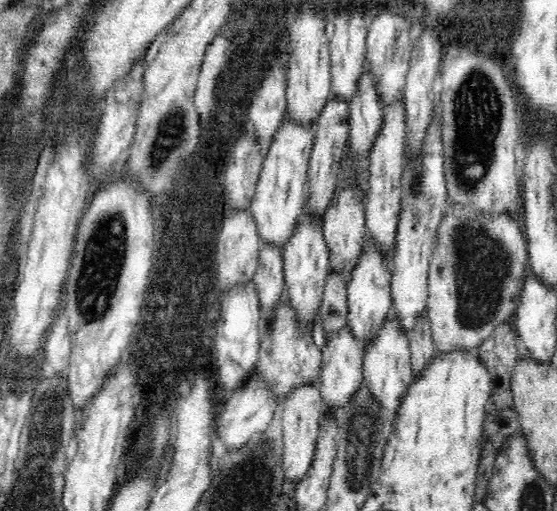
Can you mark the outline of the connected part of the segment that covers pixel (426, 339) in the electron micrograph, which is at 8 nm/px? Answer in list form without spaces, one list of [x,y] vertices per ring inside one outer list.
[[[423,311],[420,317],[417,317],[412,331],[408,332],[408,343],[410,346],[411,368],[415,378],[423,374],[425,366],[431,364],[433,355],[437,355],[429,317],[427,311]]]

